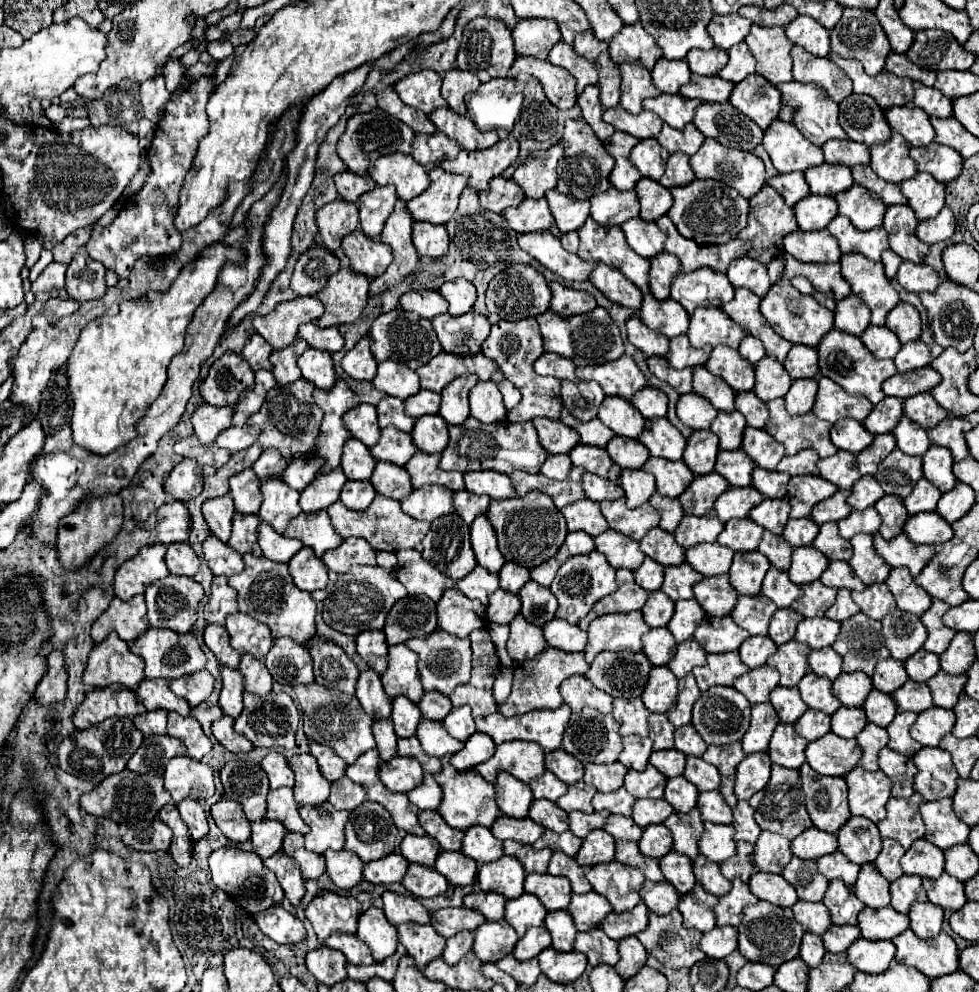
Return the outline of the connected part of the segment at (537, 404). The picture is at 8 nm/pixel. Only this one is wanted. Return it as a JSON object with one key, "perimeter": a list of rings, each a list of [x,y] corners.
{"perimeter":[[[526,318],[526,320],[518,320],[518,322],[498,320],[492,326],[490,336],[482,344],[482,354],[496,360],[500,370],[504,372],[504,376],[512,384],[516,384],[518,390],[522,392],[520,404],[508,412],[510,422],[524,422],[524,420],[534,420],[534,418],[540,418],[540,416],[546,416],[550,420],[560,420],[560,412],[564,408],[562,398],[560,398],[560,380],[552,378],[552,376],[538,376],[532,368],[534,360],[542,352],[544,352],[542,334],[540,334],[536,318]]]}

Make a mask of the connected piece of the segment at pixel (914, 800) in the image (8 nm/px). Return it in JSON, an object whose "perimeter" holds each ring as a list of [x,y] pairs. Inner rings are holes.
{"perimeter":[[[912,794],[906,800],[890,798],[886,804],[886,818],[878,822],[878,830],[882,838],[894,838],[904,848],[910,848],[918,838],[924,836],[924,822],[920,818],[920,804],[924,798],[920,794]]]}

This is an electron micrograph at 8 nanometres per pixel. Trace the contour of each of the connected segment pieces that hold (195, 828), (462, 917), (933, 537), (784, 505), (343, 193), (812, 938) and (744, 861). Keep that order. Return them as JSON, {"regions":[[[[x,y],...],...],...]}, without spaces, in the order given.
{"regions":[[[[186,798],[186,800],[178,802],[176,808],[180,810],[180,816],[188,826],[192,840],[200,840],[202,836],[208,834],[208,818],[206,818],[206,812],[200,802]]],[[[442,908],[432,912],[432,926],[440,936],[454,936],[462,930],[474,932],[480,924],[484,924],[486,918],[480,912],[468,910],[468,908]]],[[[920,512],[910,516],[904,524],[904,534],[914,544],[936,544],[946,542],[954,536],[952,526],[936,512]]],[[[784,498],[782,500],[764,500],[750,512],[750,518],[766,530],[770,530],[774,534],[782,534],[786,522],[790,518],[790,504]]],[[[340,172],[334,176],[334,184],[336,184],[336,190],[340,194],[342,200],[348,200],[348,202],[356,202],[364,192],[370,192],[376,188],[374,180],[364,174],[364,176],[358,176],[354,172]]],[[[806,932],[804,938],[802,938],[802,946],[800,946],[800,958],[810,966],[810,968],[816,968],[820,962],[822,962],[822,956],[824,956],[824,946],[822,946],[822,938],[816,936],[816,934],[810,934]]],[[[738,842],[738,854],[720,864],[722,874],[728,880],[740,878],[742,882],[748,882],[750,876],[758,872],[758,868],[754,866],[754,860],[752,860],[752,850],[754,850],[754,846],[750,842]]]]}

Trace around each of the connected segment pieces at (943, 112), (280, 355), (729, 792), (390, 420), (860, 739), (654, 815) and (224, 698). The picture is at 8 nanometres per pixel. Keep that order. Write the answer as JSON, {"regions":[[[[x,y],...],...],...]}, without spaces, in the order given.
{"regions":[[[[914,82],[914,90],[914,104],[922,108],[930,118],[952,116],[952,100],[938,92],[938,88],[928,88],[922,82]]],[[[296,338],[294,344],[290,344],[288,348],[282,348],[282,350],[274,350],[270,360],[274,364],[274,378],[276,382],[282,386],[282,384],[292,384],[294,380],[298,380],[302,374],[300,374],[300,368],[298,368],[298,356],[308,348],[308,344],[302,340],[302,338]]],[[[740,742],[728,744],[728,746],[708,746],[708,752],[702,756],[706,762],[714,764],[722,776],[722,786],[720,786],[720,794],[726,798],[726,802],[734,808],[736,794],[734,794],[734,776],[736,776],[736,766],[746,758],[746,754],[742,752]]],[[[386,396],[386,398],[380,400],[380,404],[378,404],[378,424],[380,424],[380,428],[394,426],[402,432],[412,432],[414,422],[416,420],[412,416],[406,416],[402,400],[398,400],[394,396]]],[[[866,724],[866,728],[856,736],[856,742],[862,748],[860,766],[870,772],[878,770],[878,752],[888,744],[888,732],[880,726]]],[[[662,798],[662,800],[636,800],[634,804],[634,812],[632,818],[638,826],[646,828],[650,824],[658,824],[664,822],[666,816],[670,816],[674,810],[670,808],[670,804]]],[[[222,666],[222,690],[220,690],[220,708],[226,716],[238,718],[244,704],[242,704],[244,684],[242,674],[238,670]]]]}

